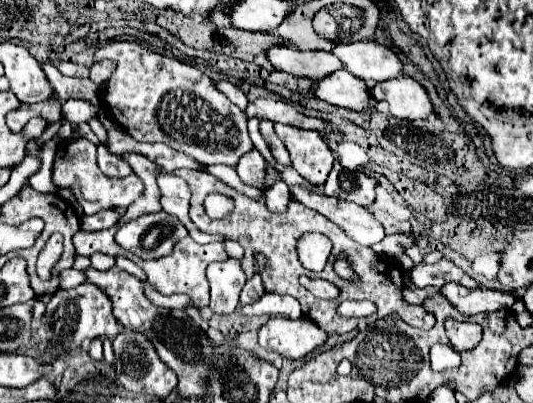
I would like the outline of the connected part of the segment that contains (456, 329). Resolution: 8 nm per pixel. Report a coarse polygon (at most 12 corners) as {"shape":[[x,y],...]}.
{"shape":[[446,321],[448,339],[456,351],[476,347],[480,325]]}

